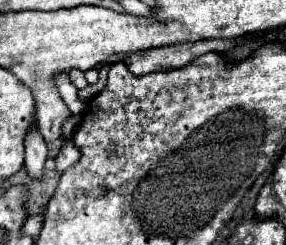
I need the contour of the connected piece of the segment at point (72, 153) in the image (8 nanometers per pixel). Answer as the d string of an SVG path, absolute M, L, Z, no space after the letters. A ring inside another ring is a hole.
M71 140L65 142L63 148L59 150L59 156L55 158L55 162L57 162L57 170L59 170L59 172L65 172L65 170L67 170L69 166L73 166L79 158L81 158L79 148L77 148Z

